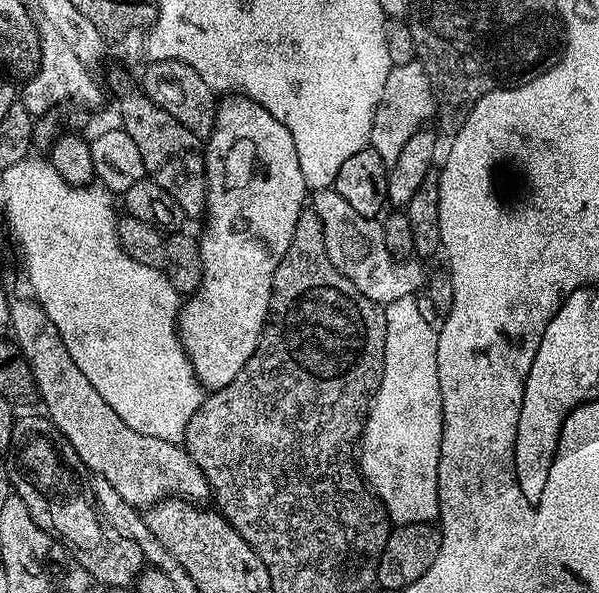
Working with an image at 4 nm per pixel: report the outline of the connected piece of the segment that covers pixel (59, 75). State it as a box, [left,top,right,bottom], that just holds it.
[19,26,101,118]

